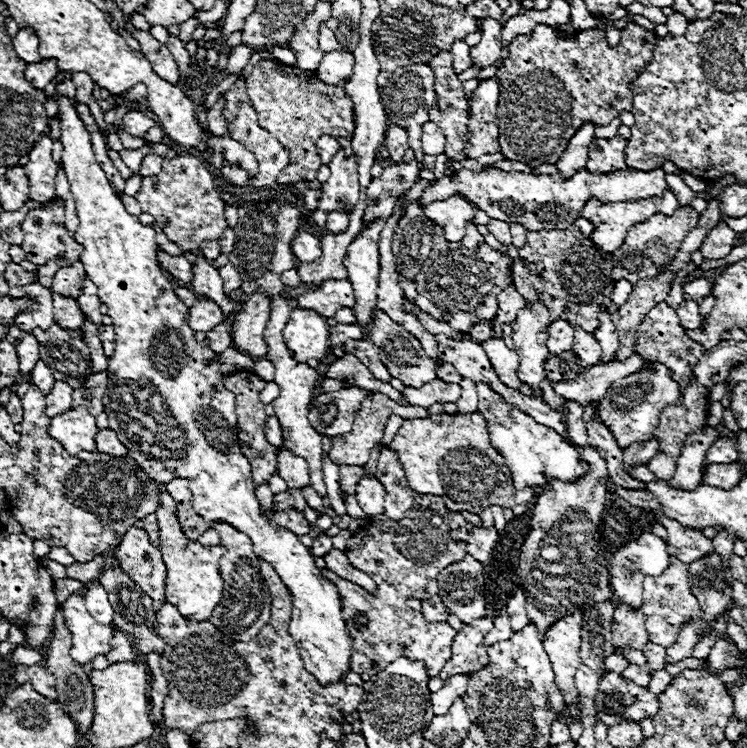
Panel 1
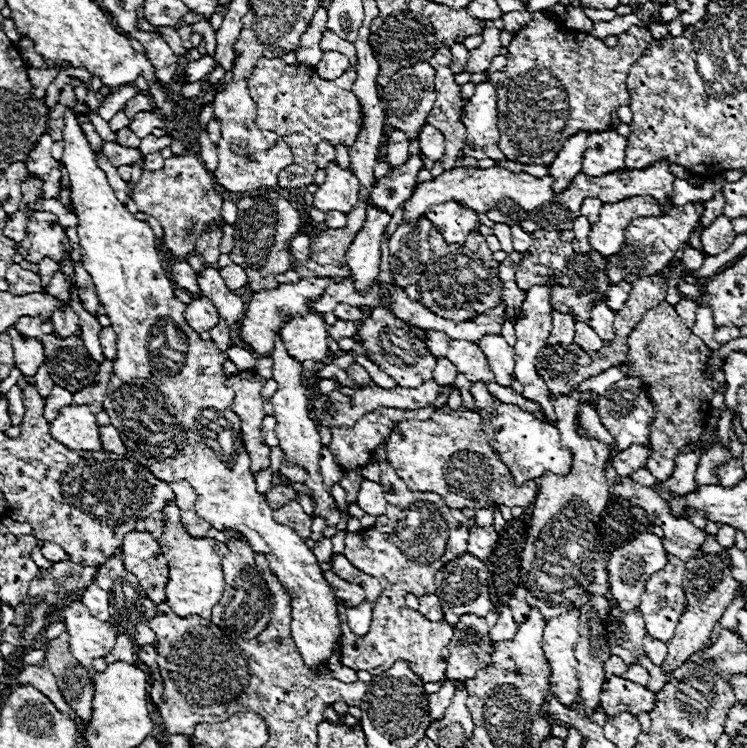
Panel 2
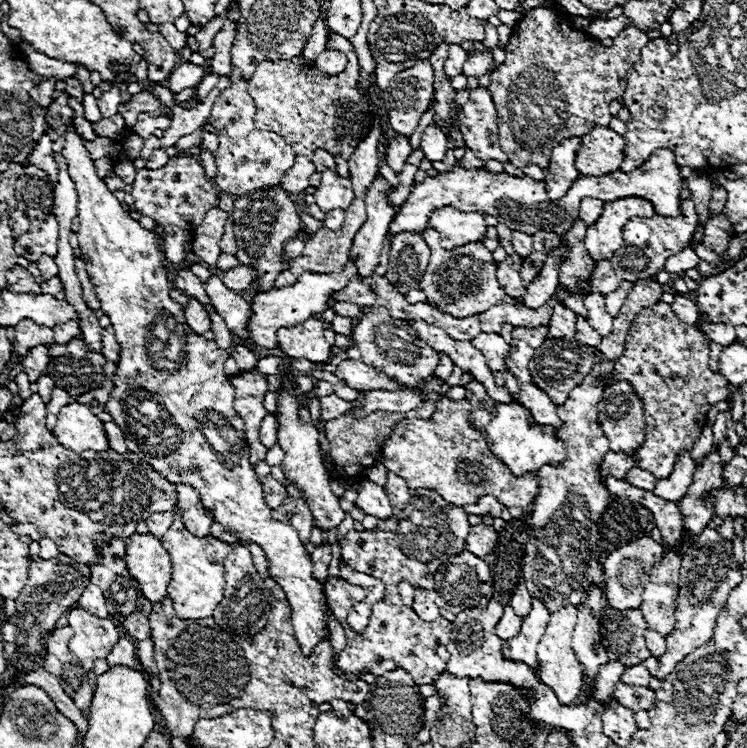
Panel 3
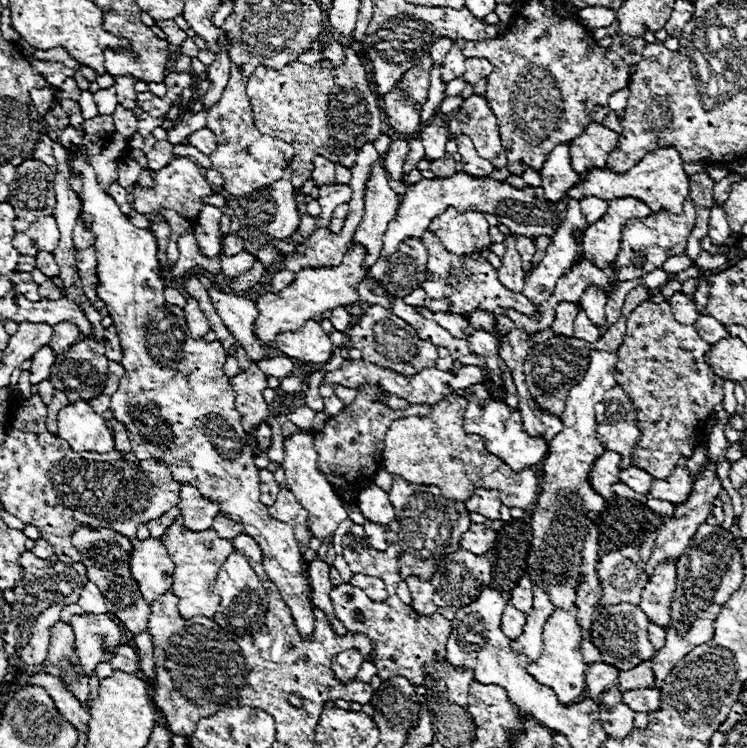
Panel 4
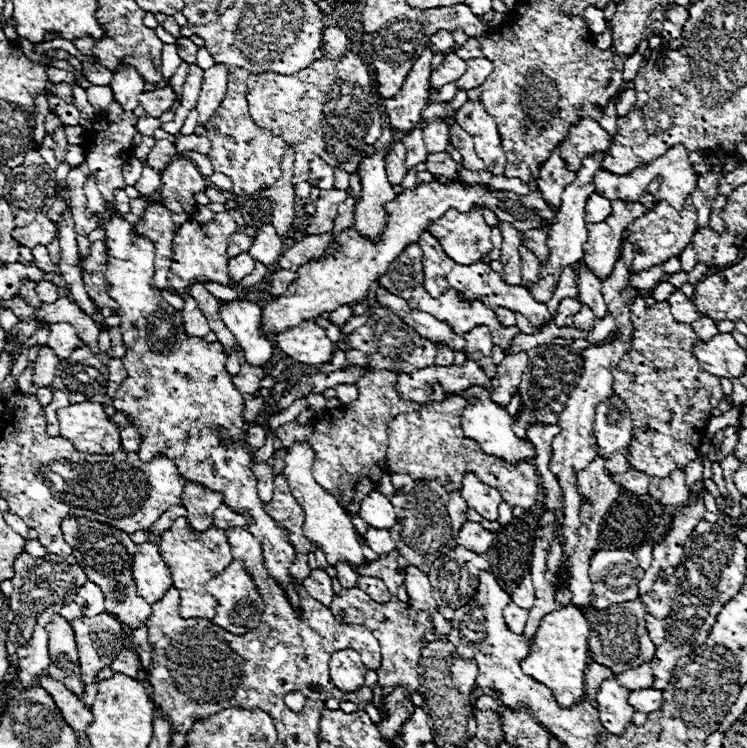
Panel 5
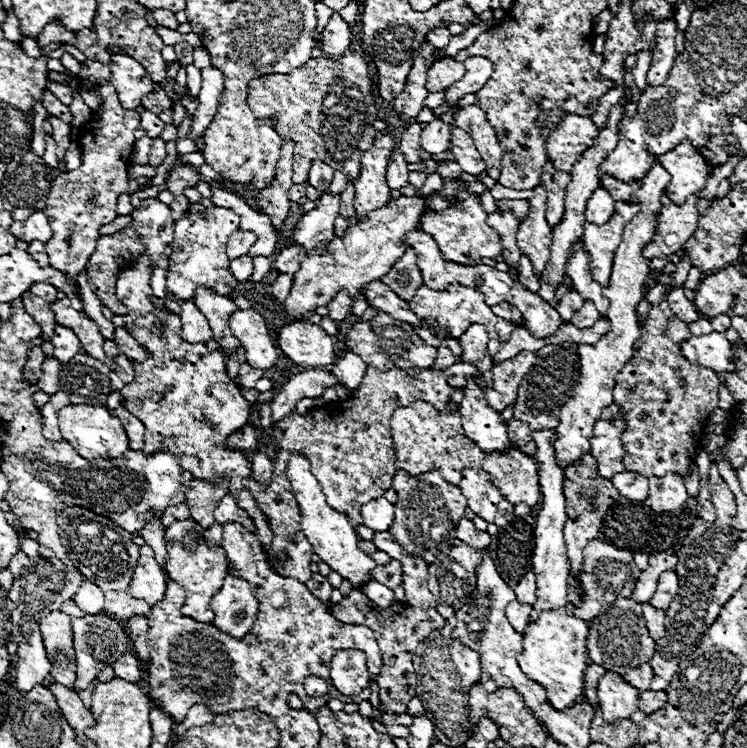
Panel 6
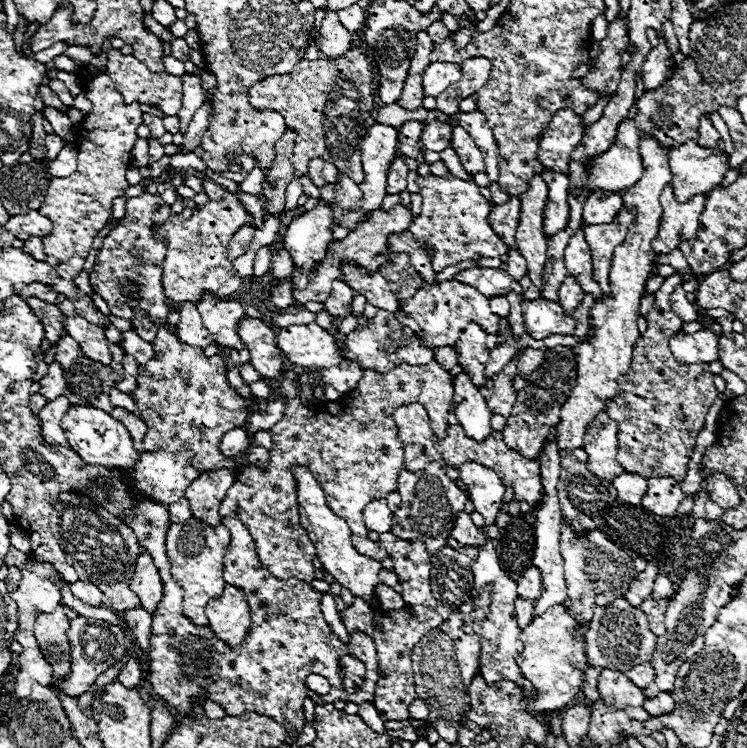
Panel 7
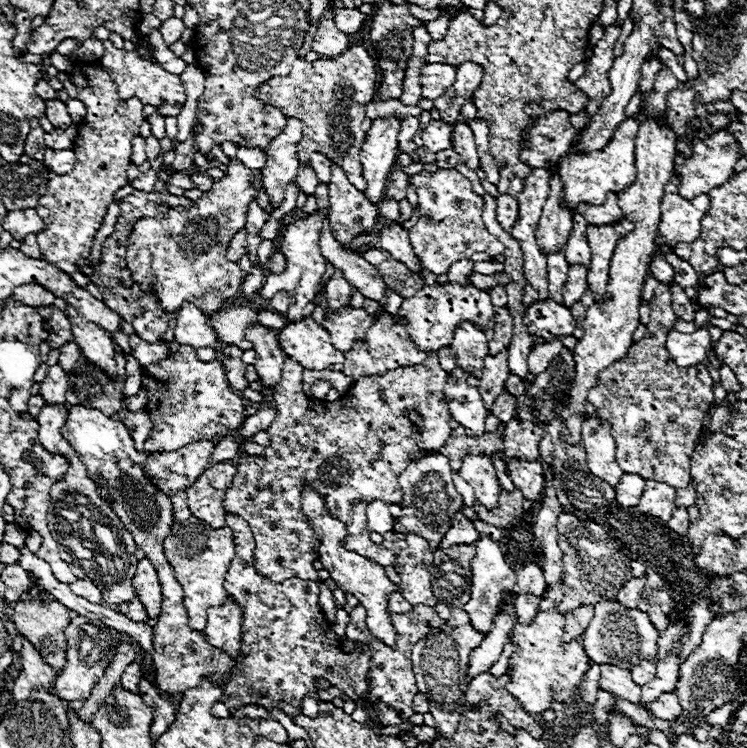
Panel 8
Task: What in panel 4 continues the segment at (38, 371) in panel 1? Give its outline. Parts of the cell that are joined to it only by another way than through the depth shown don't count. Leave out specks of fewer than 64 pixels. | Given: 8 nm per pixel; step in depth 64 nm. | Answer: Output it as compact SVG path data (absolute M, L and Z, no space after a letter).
M46 380L46 382L42 382L42 384L36 384L36 386L34 386L34 392L42 398L42 402L44 402L44 404L50 404L50 402L52 402L52 392L54 392L54 386Z

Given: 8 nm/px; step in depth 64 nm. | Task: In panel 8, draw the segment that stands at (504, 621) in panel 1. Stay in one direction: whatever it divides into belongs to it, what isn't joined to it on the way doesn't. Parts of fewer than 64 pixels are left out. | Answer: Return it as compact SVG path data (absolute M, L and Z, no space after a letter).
M516 594L516 614L520 624L530 624L534 616L540 612L540 596L534 594Z

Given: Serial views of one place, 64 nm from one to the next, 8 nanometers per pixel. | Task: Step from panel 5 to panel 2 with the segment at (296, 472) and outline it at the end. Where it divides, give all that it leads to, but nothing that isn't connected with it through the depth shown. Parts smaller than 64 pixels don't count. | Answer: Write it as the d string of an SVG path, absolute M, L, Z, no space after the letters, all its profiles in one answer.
M276 332L276 340L274 340L274 350L270 354L270 358L274 360L274 380L278 382L278 390L272 396L272 404L274 404L274 418L276 418L276 436L278 436L278 446L282 448L284 456L292 462L292 464L300 464L306 468L306 480L304 486L308 486L312 490L312 500L314 500L314 516L322 516L326 518L328 526L336 526L342 518L342 510L338 508L338 504L334 502L332 494L326 490L324 480L322 480L322 472L320 472L320 434L314 426L314 422L308 418L308 386L306 386L306 378L302 372L302 366L298 360L294 360L292 356L288 356L280 334Z

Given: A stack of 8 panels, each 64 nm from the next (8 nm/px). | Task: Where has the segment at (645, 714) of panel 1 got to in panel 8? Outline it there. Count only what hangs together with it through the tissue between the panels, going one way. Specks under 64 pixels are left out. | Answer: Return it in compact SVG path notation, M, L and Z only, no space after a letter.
M664 692L662 696L658 696L658 700L654 700L650 704L650 708L652 708L654 716L660 720L674 720L682 714L682 706L674 692Z

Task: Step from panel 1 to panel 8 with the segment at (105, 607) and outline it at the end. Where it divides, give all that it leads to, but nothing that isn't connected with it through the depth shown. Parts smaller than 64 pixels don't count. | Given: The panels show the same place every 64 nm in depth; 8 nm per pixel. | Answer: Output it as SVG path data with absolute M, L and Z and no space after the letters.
M76 580L74 584L70 584L70 590L92 604L102 604L102 592L90 580Z

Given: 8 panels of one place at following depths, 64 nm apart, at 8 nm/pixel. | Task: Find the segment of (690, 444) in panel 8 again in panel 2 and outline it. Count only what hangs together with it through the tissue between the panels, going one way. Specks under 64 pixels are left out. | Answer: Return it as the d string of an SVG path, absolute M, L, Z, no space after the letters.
M668 302L650 308L628 336L628 356L624 360L624 364L630 364L628 376L644 378L656 410L654 422L650 424L650 454L644 468L648 468L658 482L672 476L674 458L680 448L696 442L708 422L710 400L720 388L718 380L704 376L708 354L710 348L682 324L674 306Z

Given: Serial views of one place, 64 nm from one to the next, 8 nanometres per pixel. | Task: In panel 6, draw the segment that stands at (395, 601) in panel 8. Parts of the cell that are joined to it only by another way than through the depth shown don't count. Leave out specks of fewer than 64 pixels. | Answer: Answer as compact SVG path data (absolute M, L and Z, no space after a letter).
M370 580L370 584L366 584L366 588L362 588L362 592L380 608L390 608L394 598L394 592L390 588L386 588L384 584L378 584L376 580Z

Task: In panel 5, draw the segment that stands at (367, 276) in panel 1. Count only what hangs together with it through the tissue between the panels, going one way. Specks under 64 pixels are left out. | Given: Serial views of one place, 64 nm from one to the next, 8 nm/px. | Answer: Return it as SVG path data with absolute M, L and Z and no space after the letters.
M376 150L360 162L360 200L356 202L356 224L358 232L366 238L376 240L384 228L384 204L396 198L386 178L386 150Z

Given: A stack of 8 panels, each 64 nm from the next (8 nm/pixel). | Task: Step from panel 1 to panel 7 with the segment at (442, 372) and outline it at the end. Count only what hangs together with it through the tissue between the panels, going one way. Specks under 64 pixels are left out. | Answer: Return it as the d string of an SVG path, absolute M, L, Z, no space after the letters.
M438 348L438 350L434 350L436 352L436 360L438 360L438 364L442 364L442 368L446 368L446 370L452 370L458 362L456 362L456 352L454 352L454 348Z

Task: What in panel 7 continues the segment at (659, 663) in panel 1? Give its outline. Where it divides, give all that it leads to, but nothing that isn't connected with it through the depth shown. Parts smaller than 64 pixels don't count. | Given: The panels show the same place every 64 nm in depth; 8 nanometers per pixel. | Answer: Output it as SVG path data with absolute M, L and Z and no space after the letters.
M648 596L648 598L640 604L640 608L646 612L648 622L650 622L650 628L652 628L652 632L654 632L656 636L660 636L660 634L664 632L664 614L666 614L668 602L670 602L670 600L666 600L666 598L654 600L652 596Z

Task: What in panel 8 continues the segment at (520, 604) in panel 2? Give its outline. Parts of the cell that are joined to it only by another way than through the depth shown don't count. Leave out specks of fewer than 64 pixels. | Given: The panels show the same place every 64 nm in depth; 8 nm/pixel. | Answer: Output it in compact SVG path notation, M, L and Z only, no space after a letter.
M530 562L516 574L516 588L514 588L516 594L518 592L530 592L530 594L542 596L544 588L546 588L546 582L544 582L544 574L542 574L538 564Z

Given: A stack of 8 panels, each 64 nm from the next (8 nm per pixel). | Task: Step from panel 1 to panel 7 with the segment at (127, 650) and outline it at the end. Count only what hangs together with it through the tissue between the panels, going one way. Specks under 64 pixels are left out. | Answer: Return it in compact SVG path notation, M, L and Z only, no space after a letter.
M130 658L128 664L122 668L122 672L118 674L118 682L126 688L136 688L142 680L144 680L144 672L142 672L140 664L134 658Z

